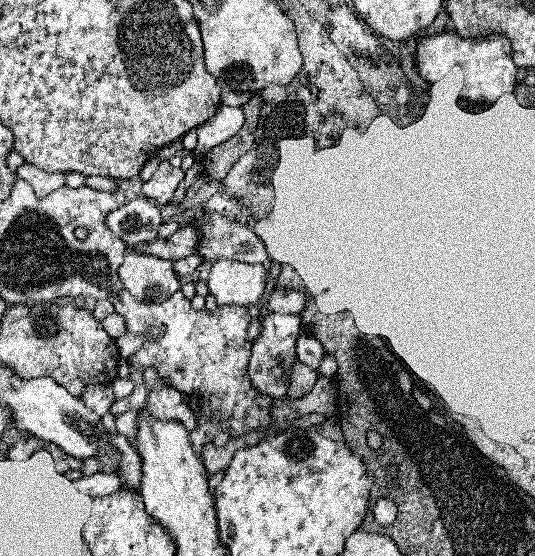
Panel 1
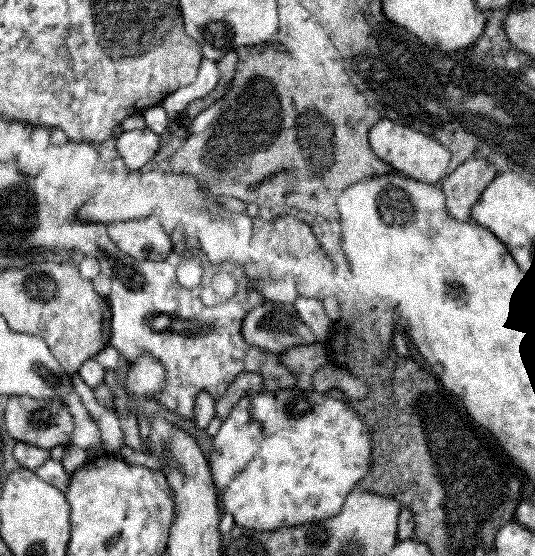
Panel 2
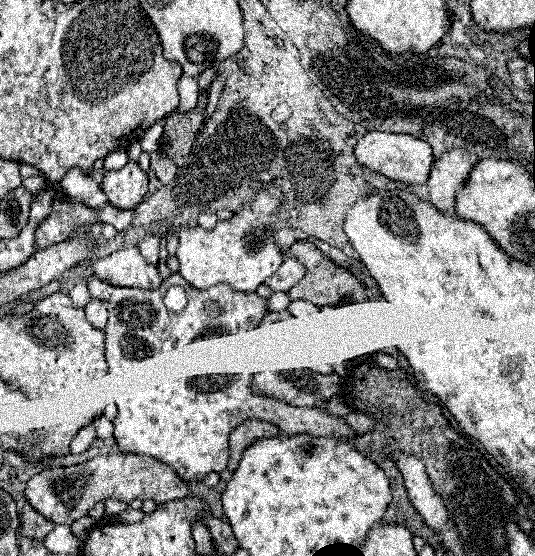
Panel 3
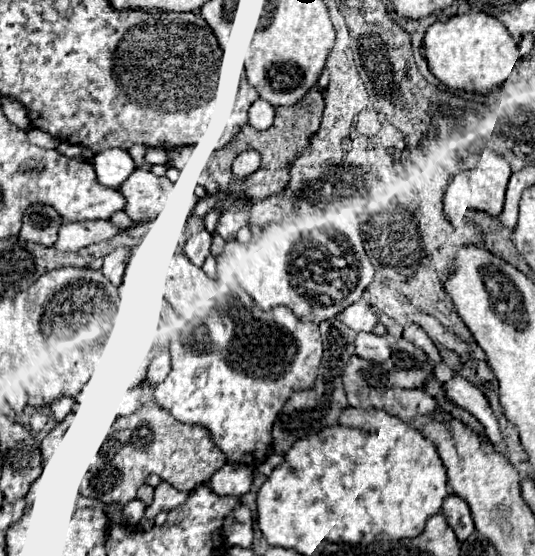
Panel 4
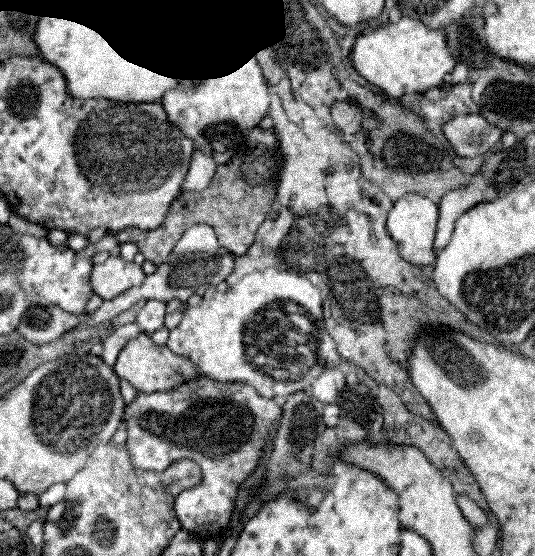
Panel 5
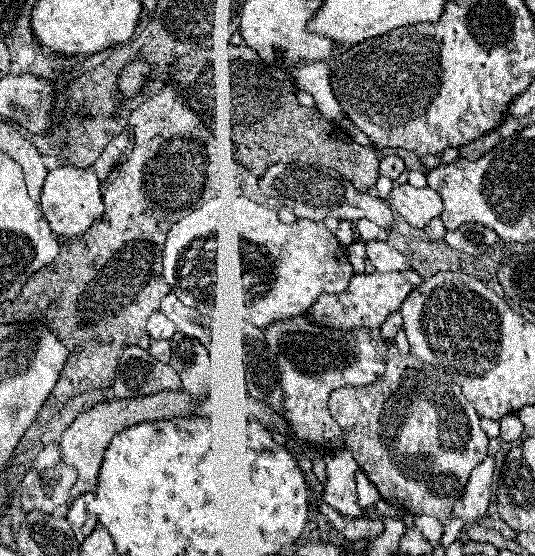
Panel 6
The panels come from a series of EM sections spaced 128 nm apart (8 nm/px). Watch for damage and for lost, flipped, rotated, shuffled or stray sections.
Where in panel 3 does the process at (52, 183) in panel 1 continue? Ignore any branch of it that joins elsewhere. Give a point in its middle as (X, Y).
(14, 208)

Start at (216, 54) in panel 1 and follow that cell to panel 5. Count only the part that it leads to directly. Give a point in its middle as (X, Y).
(222, 95)

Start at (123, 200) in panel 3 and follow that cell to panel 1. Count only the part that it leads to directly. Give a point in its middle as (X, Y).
(166, 181)

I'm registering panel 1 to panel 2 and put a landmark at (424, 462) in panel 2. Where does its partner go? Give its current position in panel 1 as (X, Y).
(436, 506)

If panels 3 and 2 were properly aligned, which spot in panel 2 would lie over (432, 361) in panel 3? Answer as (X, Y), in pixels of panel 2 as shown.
(438, 332)

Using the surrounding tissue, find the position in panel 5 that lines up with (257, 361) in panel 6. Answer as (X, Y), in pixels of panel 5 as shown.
(273, 434)

